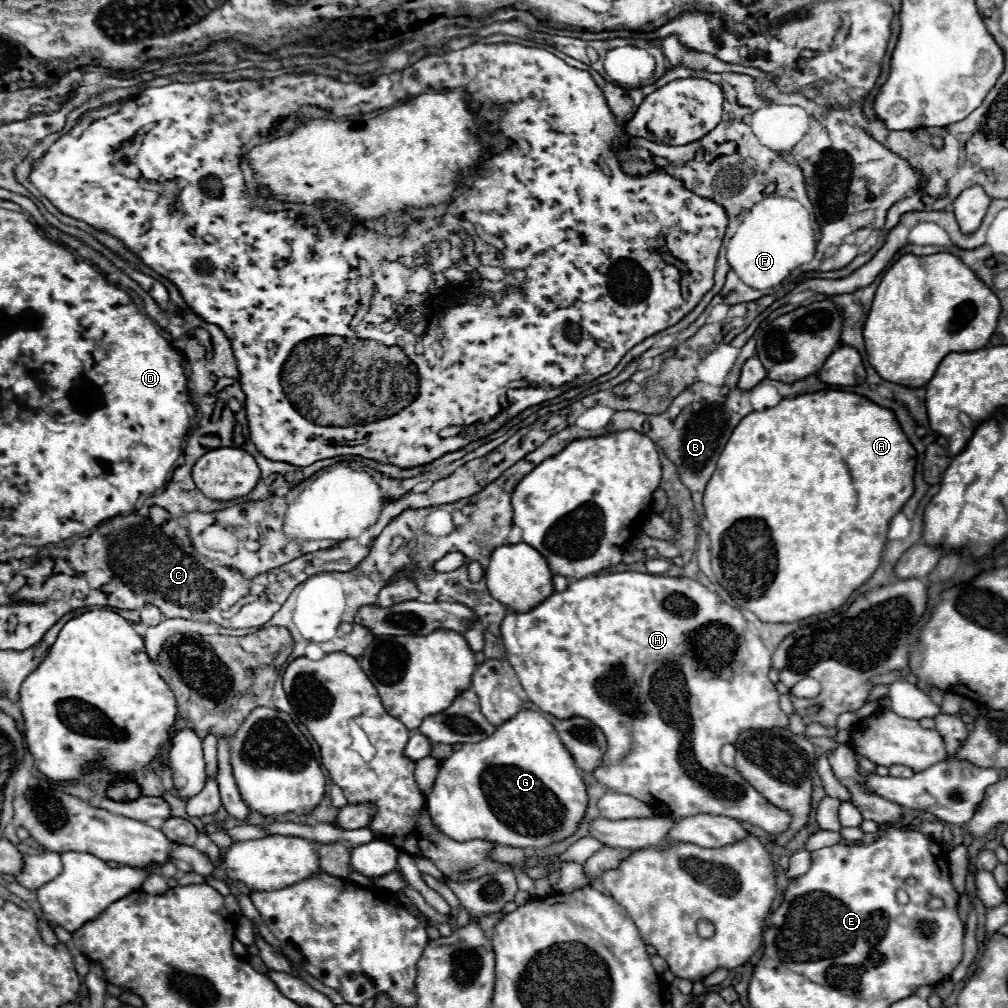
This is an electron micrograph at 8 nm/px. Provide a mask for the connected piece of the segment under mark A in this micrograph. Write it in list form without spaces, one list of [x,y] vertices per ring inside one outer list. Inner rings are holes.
[[[824,389],[818,393],[798,395],[794,399],[782,399],[776,407],[754,411],[732,431],[728,445],[724,447],[716,473],[706,485],[704,491],[704,513],[706,513],[706,531],[710,537],[710,553],[712,553],[712,571],[718,583],[728,591],[728,595],[738,603],[738,607],[746,607],[752,611],[762,623],[794,623],[808,619],[812,615],[836,611],[850,595],[862,587],[878,569],[882,549],[888,535],[888,525],[892,517],[902,511],[904,503],[914,493],[914,467],[916,467],[916,451],[902,433],[892,411],[872,403],[866,397],[856,393],[840,391],[840,389]]]

